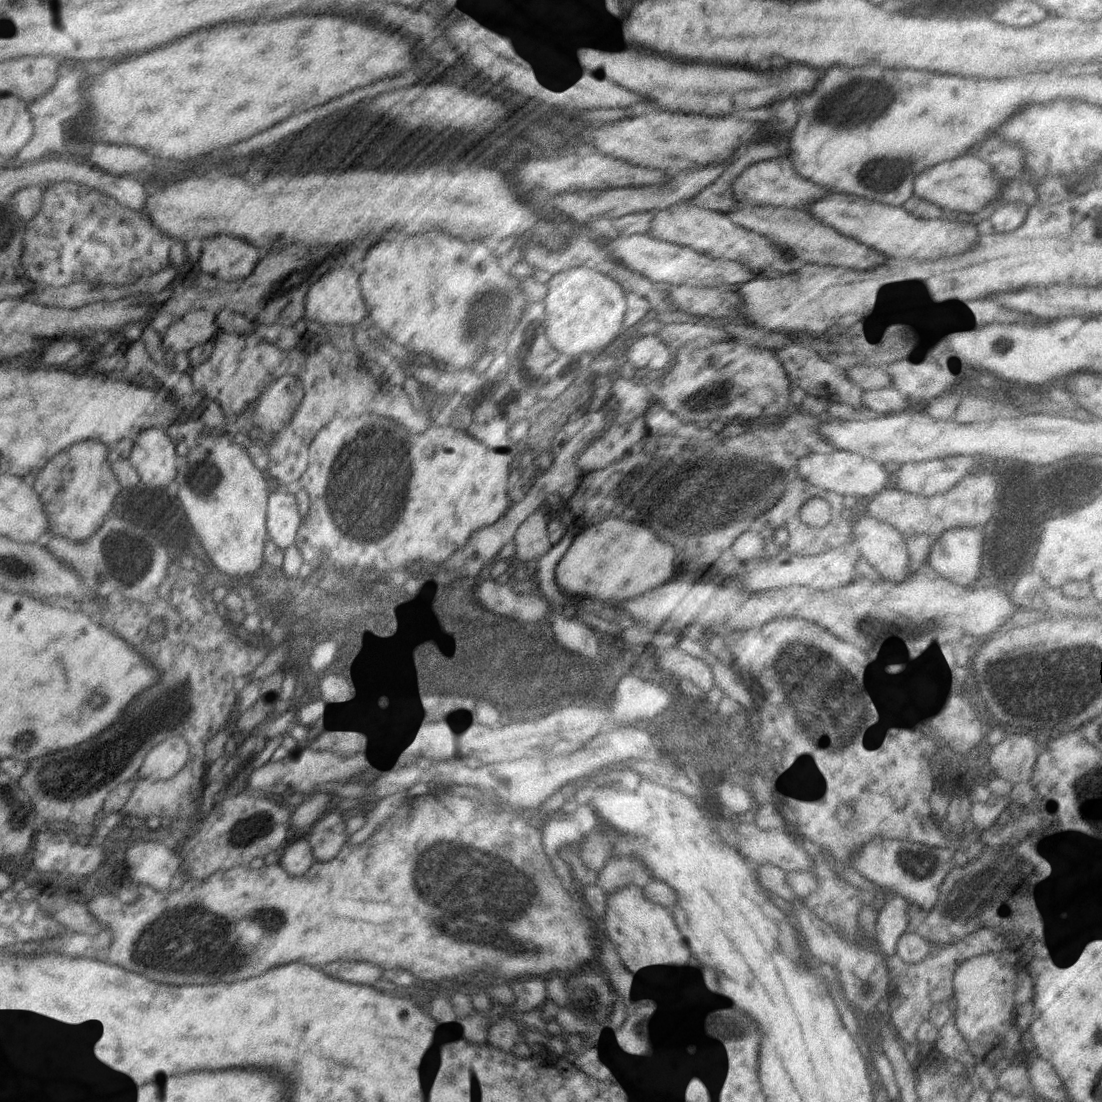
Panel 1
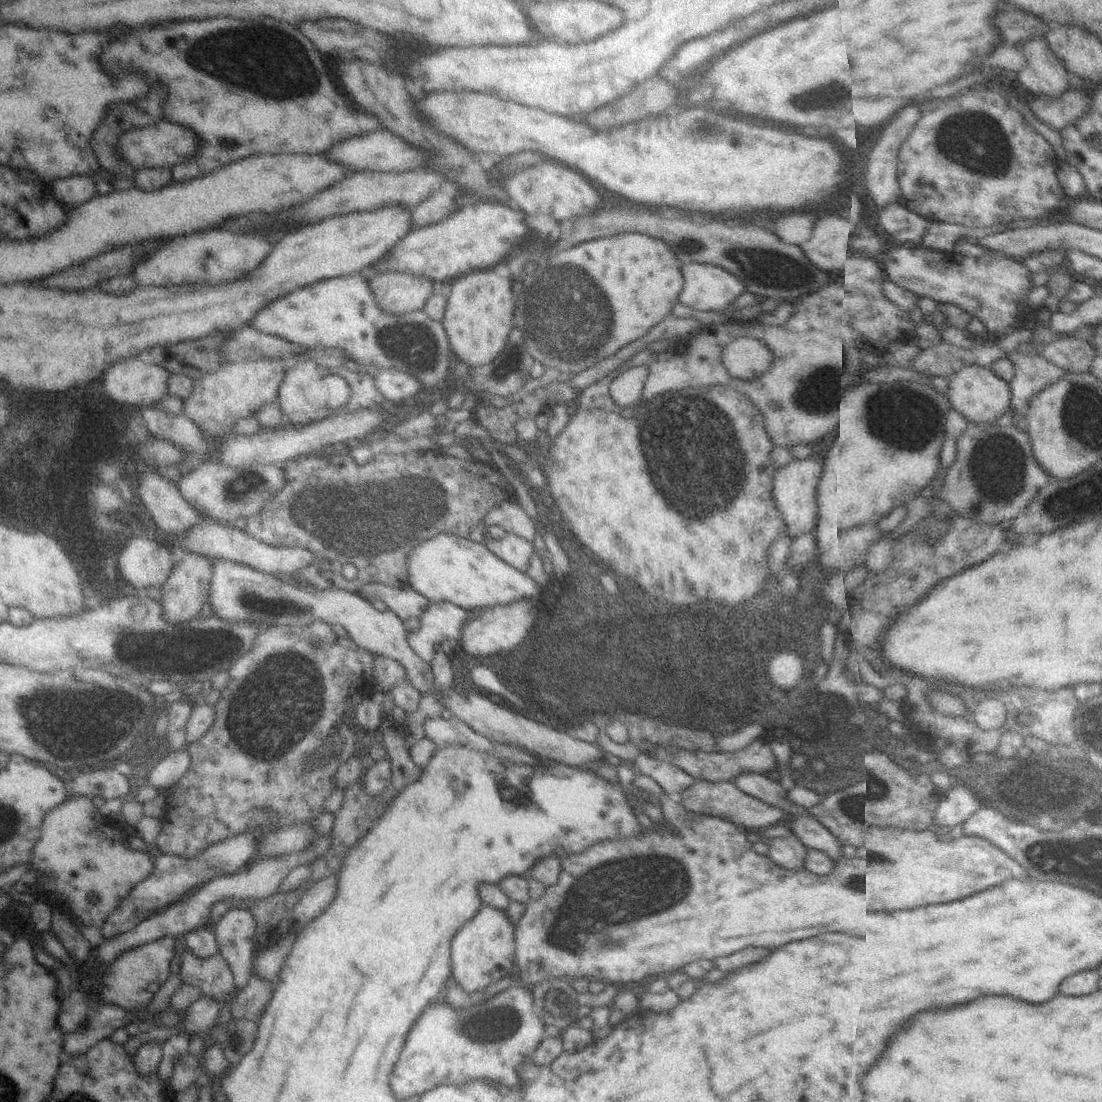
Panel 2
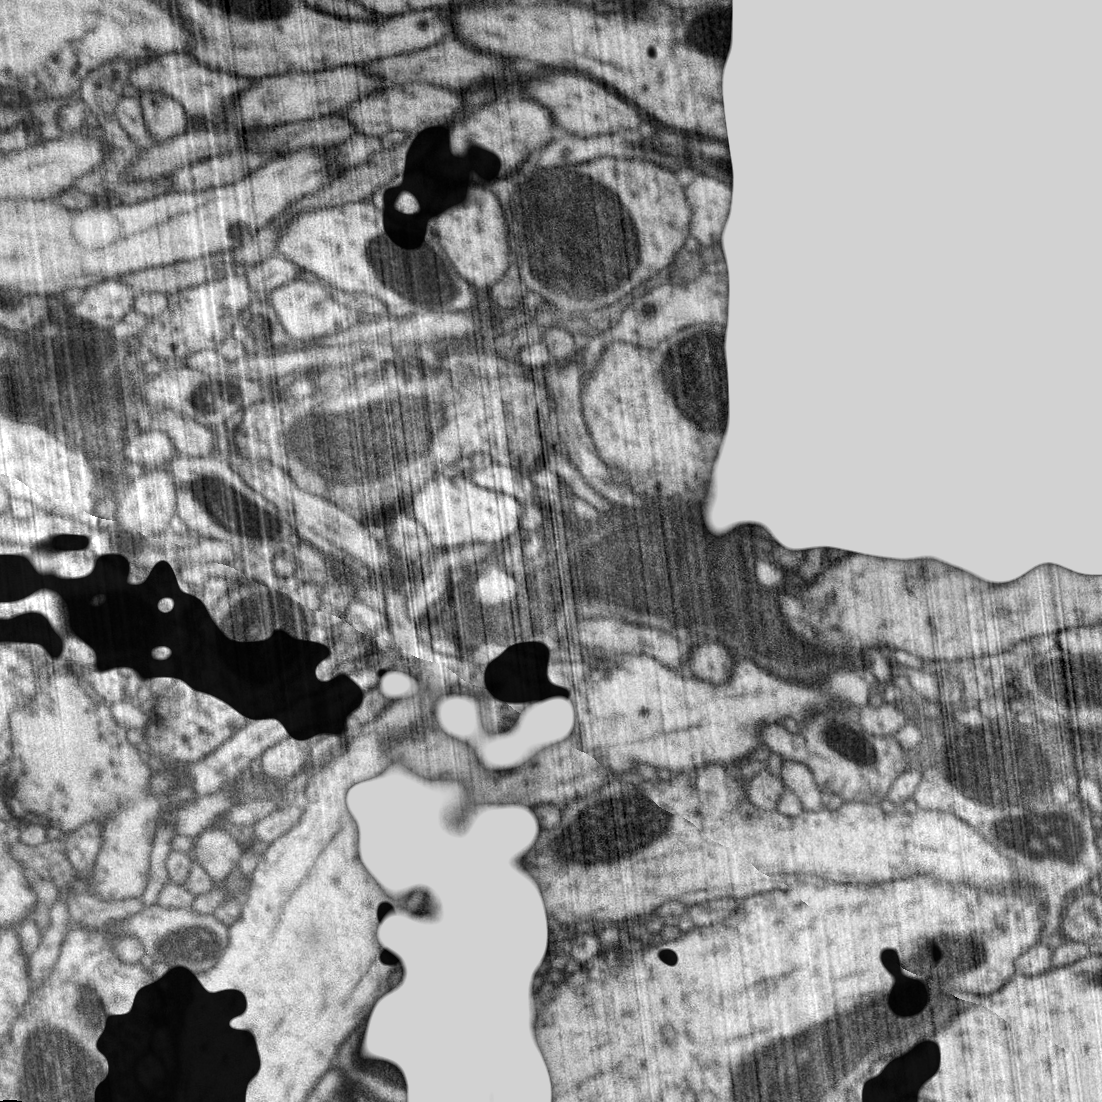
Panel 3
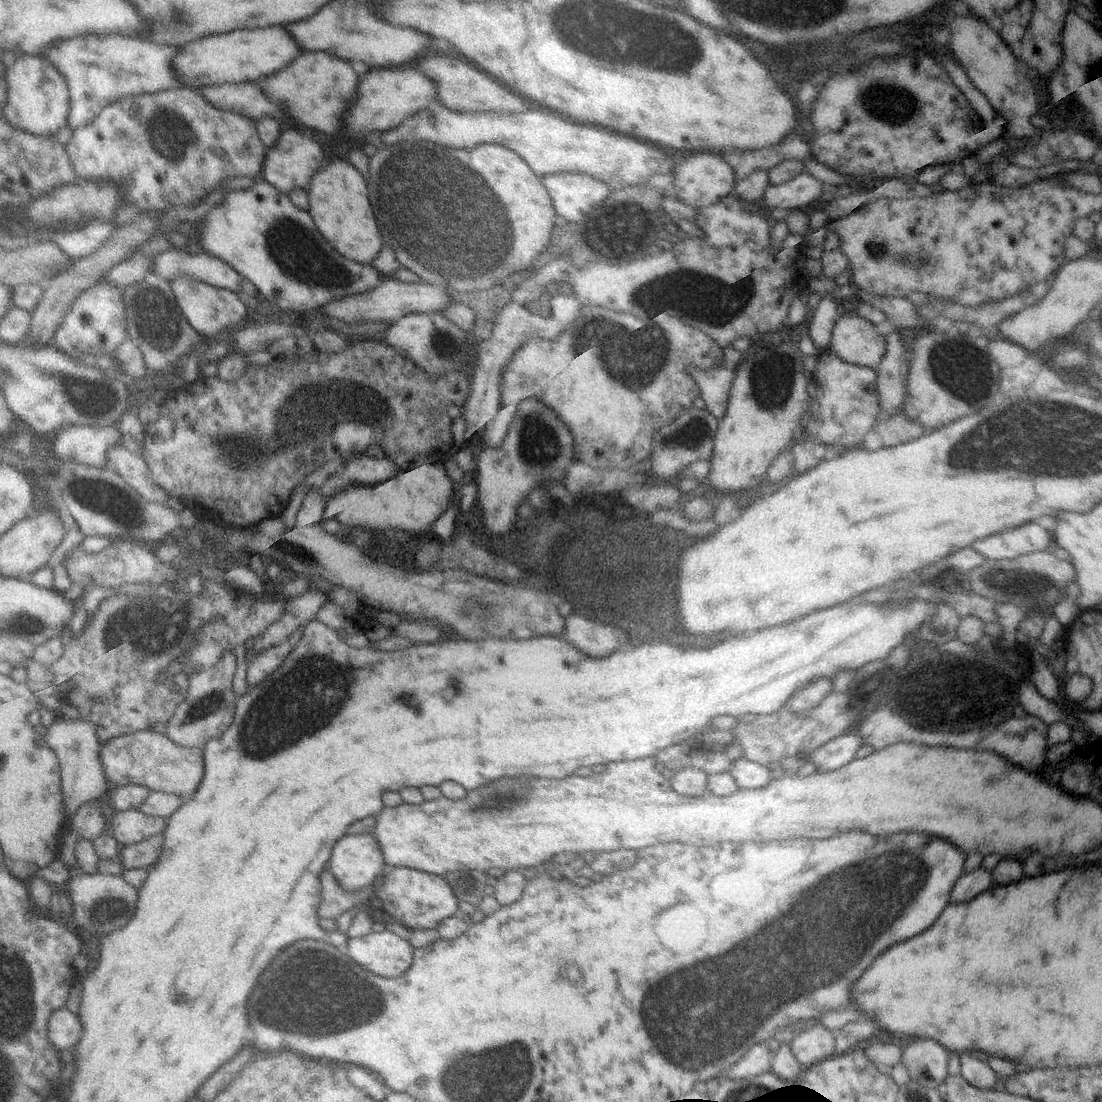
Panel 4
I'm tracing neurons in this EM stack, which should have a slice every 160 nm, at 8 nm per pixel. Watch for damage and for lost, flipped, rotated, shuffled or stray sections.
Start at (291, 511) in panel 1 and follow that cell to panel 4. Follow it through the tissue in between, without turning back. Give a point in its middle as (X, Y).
(715, 384)

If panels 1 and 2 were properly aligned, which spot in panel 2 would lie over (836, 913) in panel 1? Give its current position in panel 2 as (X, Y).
(288, 907)

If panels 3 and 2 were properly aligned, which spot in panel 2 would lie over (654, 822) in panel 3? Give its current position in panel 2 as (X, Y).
(658, 886)

